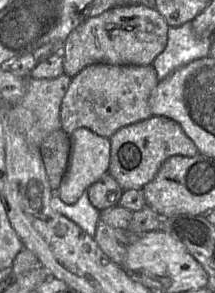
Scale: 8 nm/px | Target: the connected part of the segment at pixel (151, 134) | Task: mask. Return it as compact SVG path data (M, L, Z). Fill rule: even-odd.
M164 116L149 118L124 126L110 138L110 163L108 172L126 189L143 189L157 174L161 165L171 156L192 157L199 153L194 141L185 133L181 125Z

